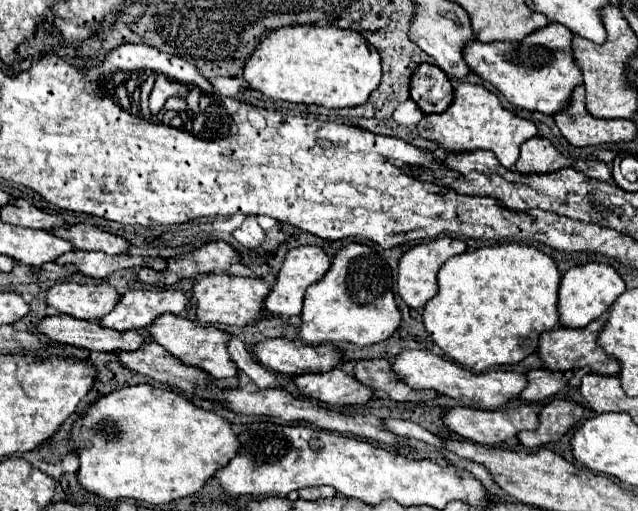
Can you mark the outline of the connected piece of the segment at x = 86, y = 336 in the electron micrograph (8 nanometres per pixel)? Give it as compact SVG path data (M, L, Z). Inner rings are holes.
M56 314L40 320L38 330L54 342L96 352L130 352L142 348L146 342L152 340L146 328L118 332L96 322L76 320L66 314Z

